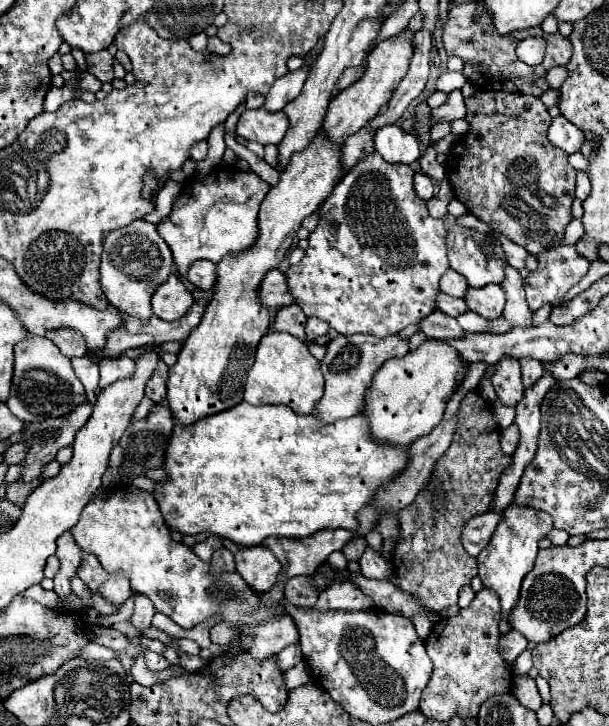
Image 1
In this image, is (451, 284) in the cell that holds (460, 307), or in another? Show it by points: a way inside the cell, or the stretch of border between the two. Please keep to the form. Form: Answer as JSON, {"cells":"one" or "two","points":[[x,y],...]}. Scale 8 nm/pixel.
{"cells":"two","points":[[440,292],[446,293],[451,297],[463,298]]}

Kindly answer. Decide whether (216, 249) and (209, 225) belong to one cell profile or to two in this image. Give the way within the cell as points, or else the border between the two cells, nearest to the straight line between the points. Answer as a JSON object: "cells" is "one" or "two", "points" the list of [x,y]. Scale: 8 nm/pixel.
{"cells":"one","points":[[218,248]]}

